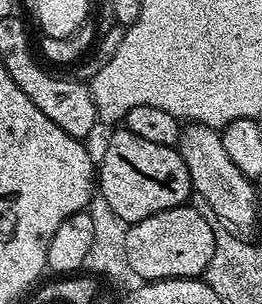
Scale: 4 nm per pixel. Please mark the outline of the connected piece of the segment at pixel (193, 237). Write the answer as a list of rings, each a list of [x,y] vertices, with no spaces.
[[[189,204],[176,206],[155,216],[147,216],[147,220],[139,220],[128,227],[127,262],[138,279],[201,278],[204,275],[215,252],[217,235],[214,223],[204,213],[193,214],[191,207]]]

